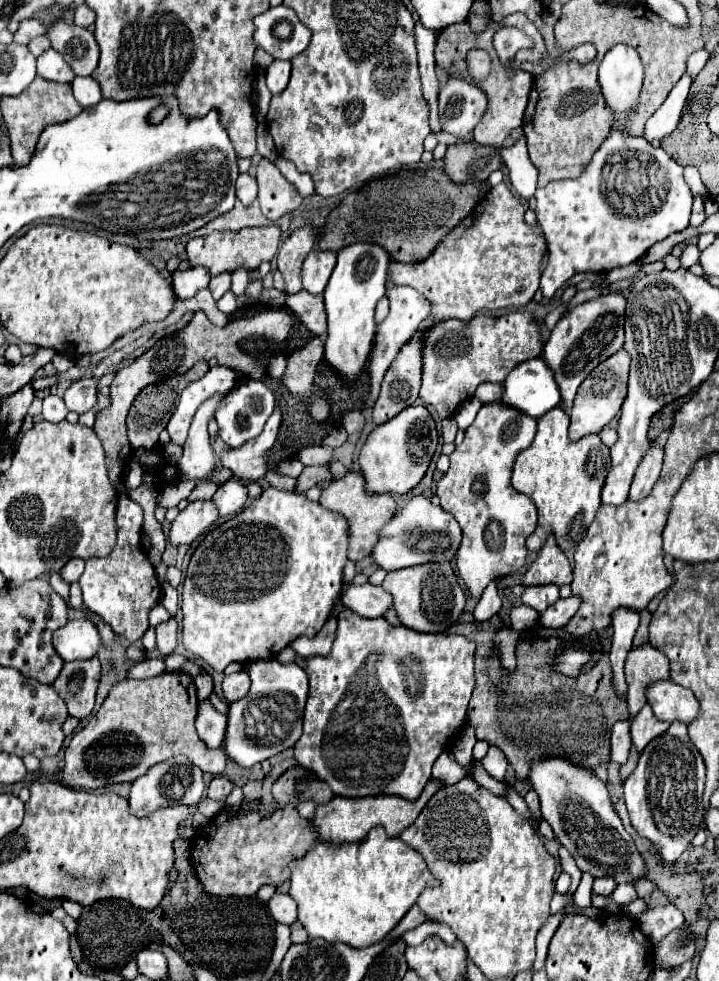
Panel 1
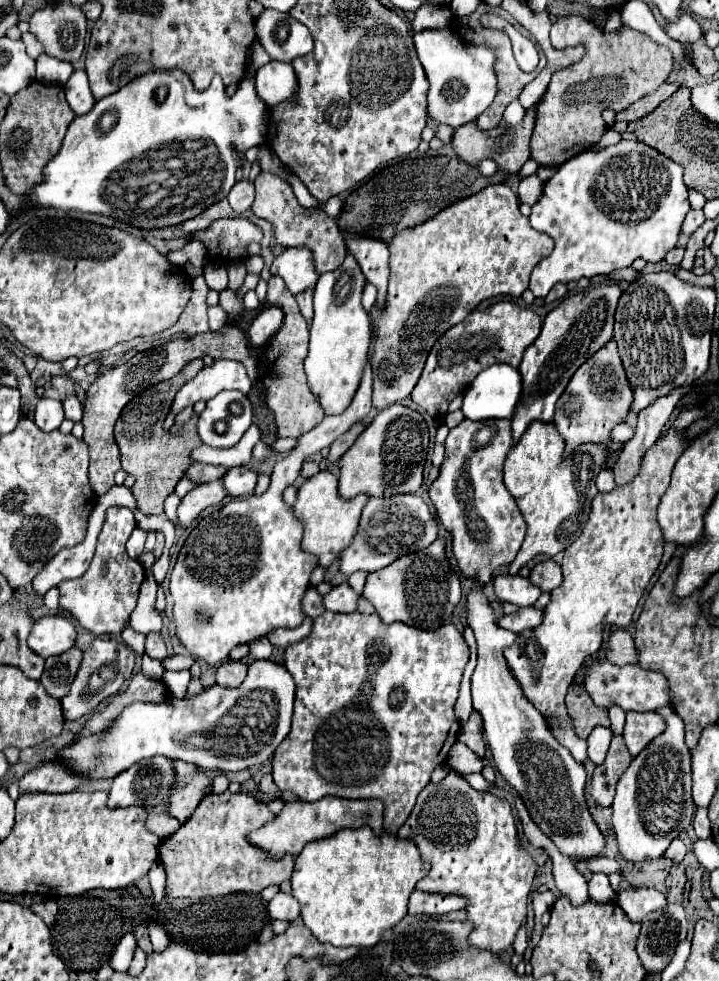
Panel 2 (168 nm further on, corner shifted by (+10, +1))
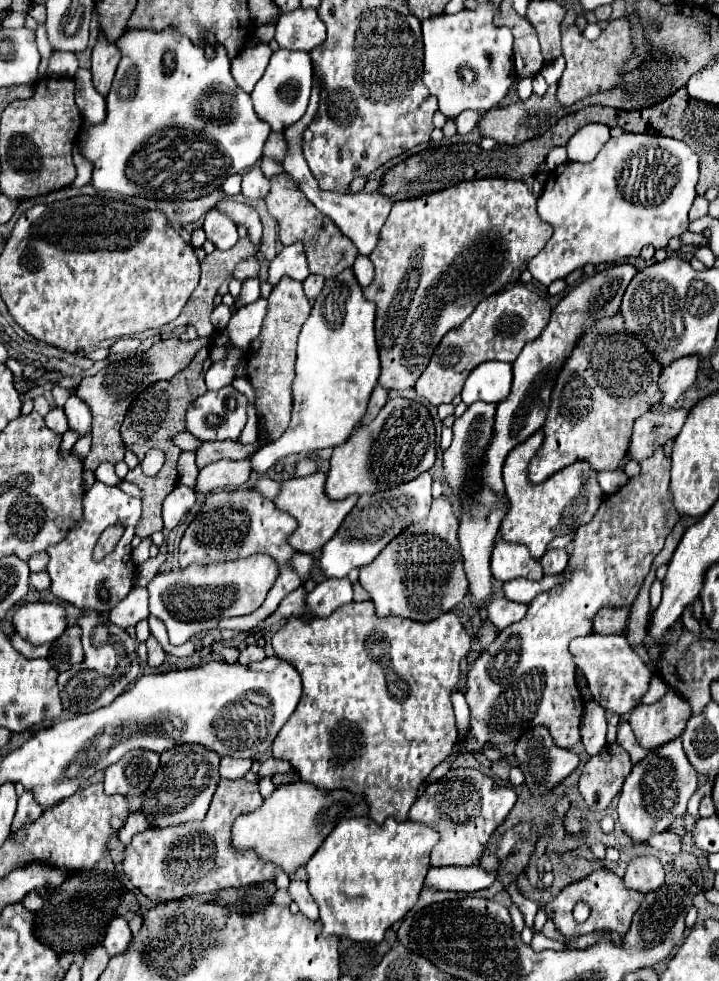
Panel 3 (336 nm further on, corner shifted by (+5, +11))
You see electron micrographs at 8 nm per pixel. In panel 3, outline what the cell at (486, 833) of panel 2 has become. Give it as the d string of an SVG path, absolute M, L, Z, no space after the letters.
M456 768L426 788L410 808L410 820L428 824L440 832L440 840L430 854L432 866L472 866L478 862L492 832L508 816L514 802L516 792L512 788L496 786L480 770Z

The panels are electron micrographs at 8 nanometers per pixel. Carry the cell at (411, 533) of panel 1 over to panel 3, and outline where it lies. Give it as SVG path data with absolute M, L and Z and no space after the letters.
M430 472L420 474L418 478L388 490L388 492L378 492L374 496L360 496L354 510L344 518L342 528L338 528L338 534L322 546L320 558L318 558L318 568L326 578L344 578L352 568L360 568L368 562L372 562L378 552L394 538L398 536L410 522L422 520L430 512L430 502L432 502L432 476Z

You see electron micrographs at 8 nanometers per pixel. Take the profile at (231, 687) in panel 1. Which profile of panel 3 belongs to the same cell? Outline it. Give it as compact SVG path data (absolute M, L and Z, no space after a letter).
M252 644L252 646L246 646L246 648L240 652L240 660L238 660L238 662L240 662L240 664L250 664L250 662L258 662L258 660L262 660L262 658L266 658L264 648Z

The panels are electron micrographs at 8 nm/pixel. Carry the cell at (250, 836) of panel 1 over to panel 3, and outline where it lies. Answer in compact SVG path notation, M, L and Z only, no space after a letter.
M244 778L220 780L204 820L186 822L184 826L148 828L136 834L124 850L124 874L152 902L202 896L232 886L238 888L272 880L278 872L274 864L258 860L254 852L230 850L230 828L234 818L260 808L262 800L256 782Z

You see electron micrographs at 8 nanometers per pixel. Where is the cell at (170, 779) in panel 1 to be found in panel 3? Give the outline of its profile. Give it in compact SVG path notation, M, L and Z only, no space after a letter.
M130 750L116 764L104 770L104 792L122 796L140 796L150 786L158 770L160 756L150 750Z

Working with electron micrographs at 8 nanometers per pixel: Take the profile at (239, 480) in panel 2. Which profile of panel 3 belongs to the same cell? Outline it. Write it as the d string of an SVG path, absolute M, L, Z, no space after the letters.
M352 270L340 272L336 278L326 280L320 296L316 298L312 306L312 314L302 326L300 338L298 338L298 360L296 360L296 380L292 386L292 420L288 430L272 444L262 446L252 458L252 470L266 472L270 466L276 464L276 460L288 456L288 454L300 454L300 452L314 452L318 448L334 448L342 446L352 430L360 424L360 420L366 414L366 406L370 400L370 394L378 382L380 374L380 360L378 360L378 348L374 338L374 302L366 300L362 294L360 284L356 282Z

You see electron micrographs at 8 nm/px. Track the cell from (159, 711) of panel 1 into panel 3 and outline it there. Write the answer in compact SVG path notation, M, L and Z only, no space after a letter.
M24 792L18 798L18 810L16 810L16 816L14 816L12 830L20 830L24 824L34 822L40 814L42 814L42 808L36 804L36 800L32 798L32 794L30 792Z

